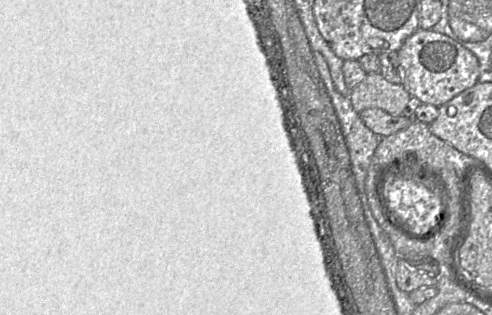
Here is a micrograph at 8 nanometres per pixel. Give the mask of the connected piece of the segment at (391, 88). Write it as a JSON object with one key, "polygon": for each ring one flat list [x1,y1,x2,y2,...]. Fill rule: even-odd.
{"polygon":[[378,72,367,73,365,78,351,89,349,96,357,113,368,108,379,108,390,115,401,115,411,97,402,83,390,83]]}

